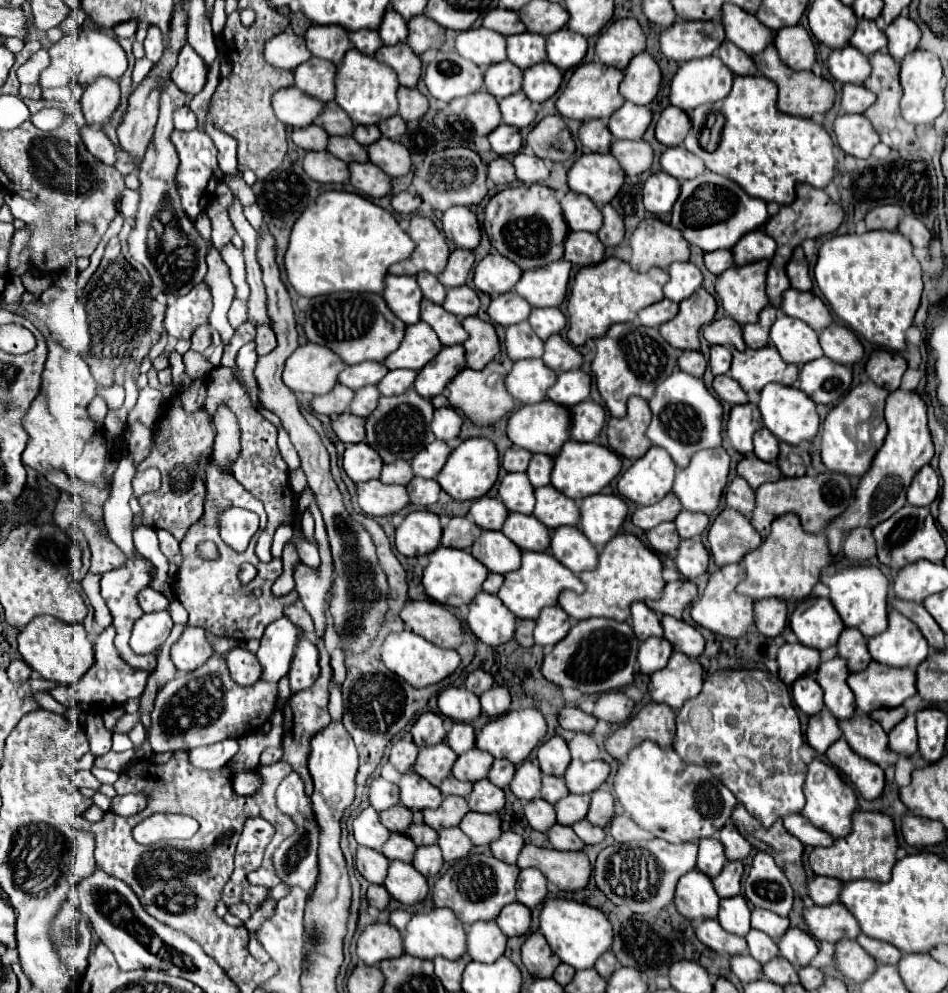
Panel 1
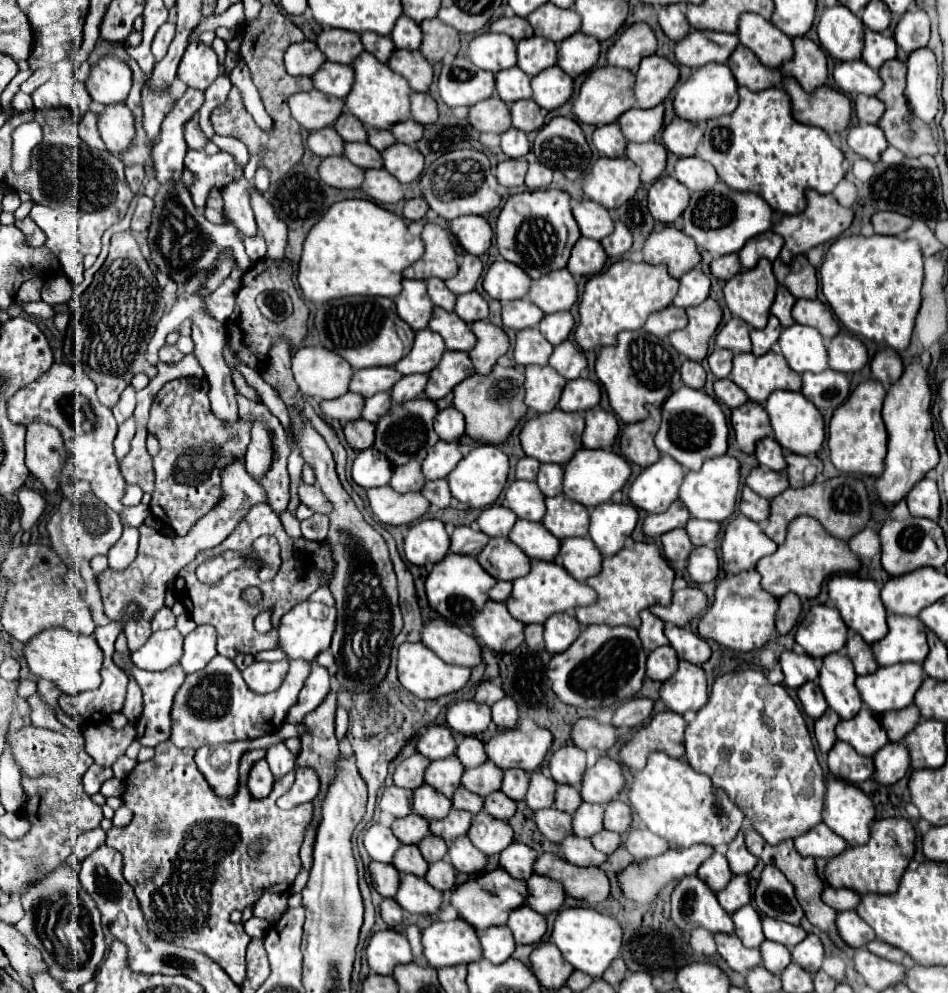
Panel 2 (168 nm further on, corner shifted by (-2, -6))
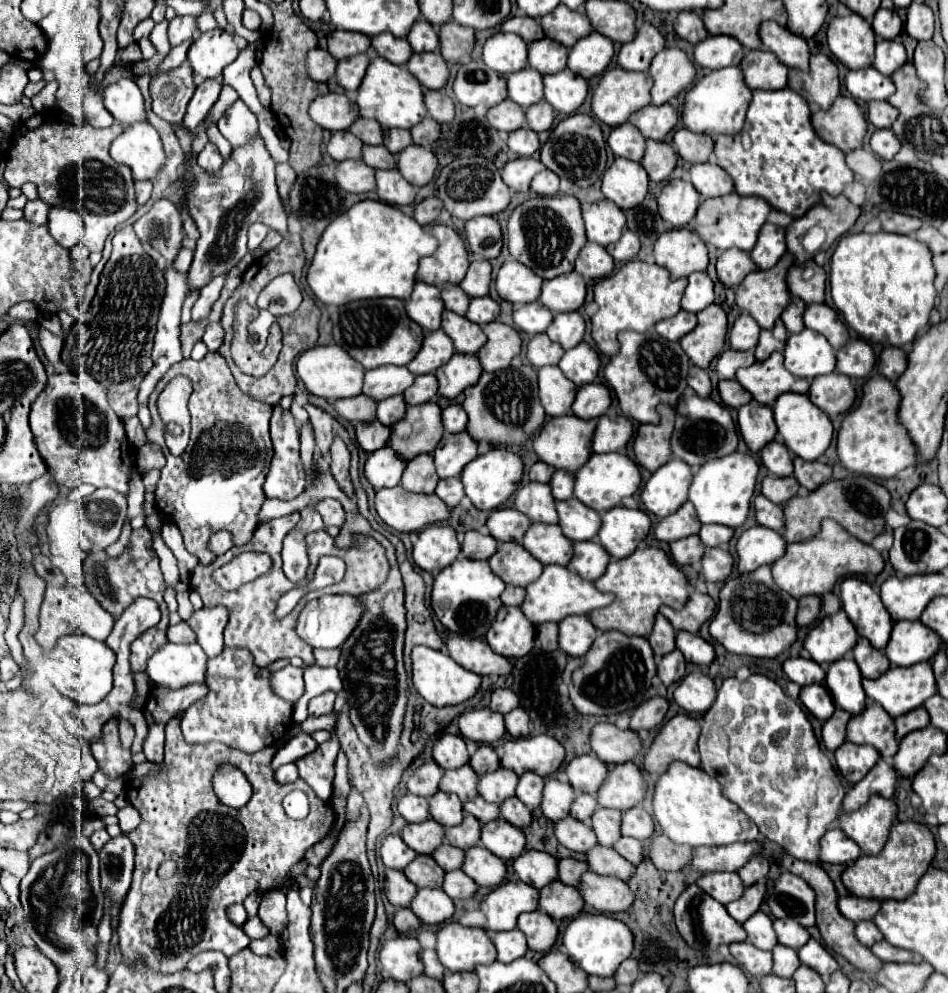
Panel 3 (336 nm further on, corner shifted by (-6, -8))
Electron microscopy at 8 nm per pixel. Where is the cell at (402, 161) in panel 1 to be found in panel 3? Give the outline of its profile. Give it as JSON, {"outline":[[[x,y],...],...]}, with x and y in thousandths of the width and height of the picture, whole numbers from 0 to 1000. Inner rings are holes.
{"outline":[[[431,146],[419,156],[419,170],[434,186],[446,188],[459,178],[461,158],[448,148]]]}

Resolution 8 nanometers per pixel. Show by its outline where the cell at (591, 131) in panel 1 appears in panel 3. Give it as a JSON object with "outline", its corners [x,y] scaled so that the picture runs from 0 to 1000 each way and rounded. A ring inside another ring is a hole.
{"outline":[[[657,124],[649,128],[642,136],[642,148],[651,158],[659,158],[666,162],[676,162],[680,154],[680,138],[666,124]]]}

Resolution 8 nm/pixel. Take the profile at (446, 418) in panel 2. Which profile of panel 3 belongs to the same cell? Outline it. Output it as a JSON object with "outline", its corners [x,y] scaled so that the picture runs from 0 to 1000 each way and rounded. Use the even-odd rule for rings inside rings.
{"outline":[[[474,408],[467,412],[467,426],[469,426],[469,434],[474,436],[486,436],[493,430],[493,416],[486,408]]]}

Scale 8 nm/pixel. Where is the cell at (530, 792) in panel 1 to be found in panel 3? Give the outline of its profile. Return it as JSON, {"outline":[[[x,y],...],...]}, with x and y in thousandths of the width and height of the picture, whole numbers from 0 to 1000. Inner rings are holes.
{"outline":[[[583,782],[575,784],[575,797],[571,809],[575,823],[579,823],[581,827],[592,827],[594,823],[600,821],[602,807],[607,807],[607,795],[602,795],[600,789],[594,789]]]}

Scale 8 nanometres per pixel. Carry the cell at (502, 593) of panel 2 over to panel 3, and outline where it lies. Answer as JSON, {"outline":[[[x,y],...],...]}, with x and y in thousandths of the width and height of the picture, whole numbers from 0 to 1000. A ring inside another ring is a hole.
{"outline":[[[535,589],[535,593],[528,599],[531,609],[550,609],[554,603],[554,593],[552,591],[543,591],[543,589]]]}

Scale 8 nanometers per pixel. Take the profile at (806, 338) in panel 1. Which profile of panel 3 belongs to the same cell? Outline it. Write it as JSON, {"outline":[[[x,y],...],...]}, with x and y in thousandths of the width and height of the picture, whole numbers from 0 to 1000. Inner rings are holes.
{"outline":[[[855,331],[832,337],[828,347],[828,372],[839,380],[860,382],[881,372],[881,351],[874,343]]]}

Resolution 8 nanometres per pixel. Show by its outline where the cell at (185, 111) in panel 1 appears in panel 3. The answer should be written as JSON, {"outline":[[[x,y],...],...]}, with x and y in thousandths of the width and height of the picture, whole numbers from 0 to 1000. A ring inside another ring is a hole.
{"outline":[[[218,144],[218,146],[214,148],[214,152],[210,154],[210,158],[208,158],[208,164],[210,164],[210,168],[212,168],[216,174],[227,176],[227,174],[235,168],[235,158],[233,158],[231,150],[229,150],[225,144]]]}

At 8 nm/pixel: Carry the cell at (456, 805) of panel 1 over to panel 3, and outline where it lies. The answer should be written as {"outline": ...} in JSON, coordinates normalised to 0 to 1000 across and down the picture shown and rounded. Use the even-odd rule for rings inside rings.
{"outline":[[[493,819],[486,831],[482,831],[482,833],[472,833],[472,835],[469,835],[469,845],[472,845],[472,849],[476,849],[478,853],[484,853],[484,855],[491,857],[491,855],[495,855],[495,853],[505,851],[505,839],[507,839],[507,829]]]}

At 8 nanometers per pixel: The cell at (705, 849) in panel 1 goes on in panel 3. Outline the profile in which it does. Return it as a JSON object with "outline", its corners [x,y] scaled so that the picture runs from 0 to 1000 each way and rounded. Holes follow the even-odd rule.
{"outline":[[[769,877],[744,879],[742,883],[735,885],[735,891],[746,901],[750,901],[754,907],[758,907],[763,911],[780,905],[784,901],[784,897],[786,897],[786,891],[780,885],[780,881],[777,879],[769,879]]]}

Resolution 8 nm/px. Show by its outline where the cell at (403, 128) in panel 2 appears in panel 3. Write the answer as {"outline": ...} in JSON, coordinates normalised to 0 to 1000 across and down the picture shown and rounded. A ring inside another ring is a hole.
{"outline":[[[448,118],[444,124],[440,124],[434,130],[436,144],[444,146],[444,148],[453,148],[455,144],[459,144],[463,140],[463,136],[465,136],[465,126],[459,124],[455,118]]]}

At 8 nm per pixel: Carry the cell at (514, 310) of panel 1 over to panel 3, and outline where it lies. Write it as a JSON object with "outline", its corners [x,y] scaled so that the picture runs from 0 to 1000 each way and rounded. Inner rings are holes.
{"outline":[[[562,303],[562,305],[556,305],[556,307],[543,307],[541,323],[543,323],[545,331],[550,331],[558,337],[564,337],[564,335],[577,333],[577,329],[583,323],[583,317],[569,303]]]}

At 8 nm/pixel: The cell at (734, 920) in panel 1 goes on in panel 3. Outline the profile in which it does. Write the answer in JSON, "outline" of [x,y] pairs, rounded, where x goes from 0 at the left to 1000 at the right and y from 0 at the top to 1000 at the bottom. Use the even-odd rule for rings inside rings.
{"outline":[[[796,919],[796,923],[790,923],[784,930],[784,936],[788,938],[788,948],[794,950],[799,956],[813,958],[820,952],[820,942],[815,938],[815,927],[805,919]]]}

